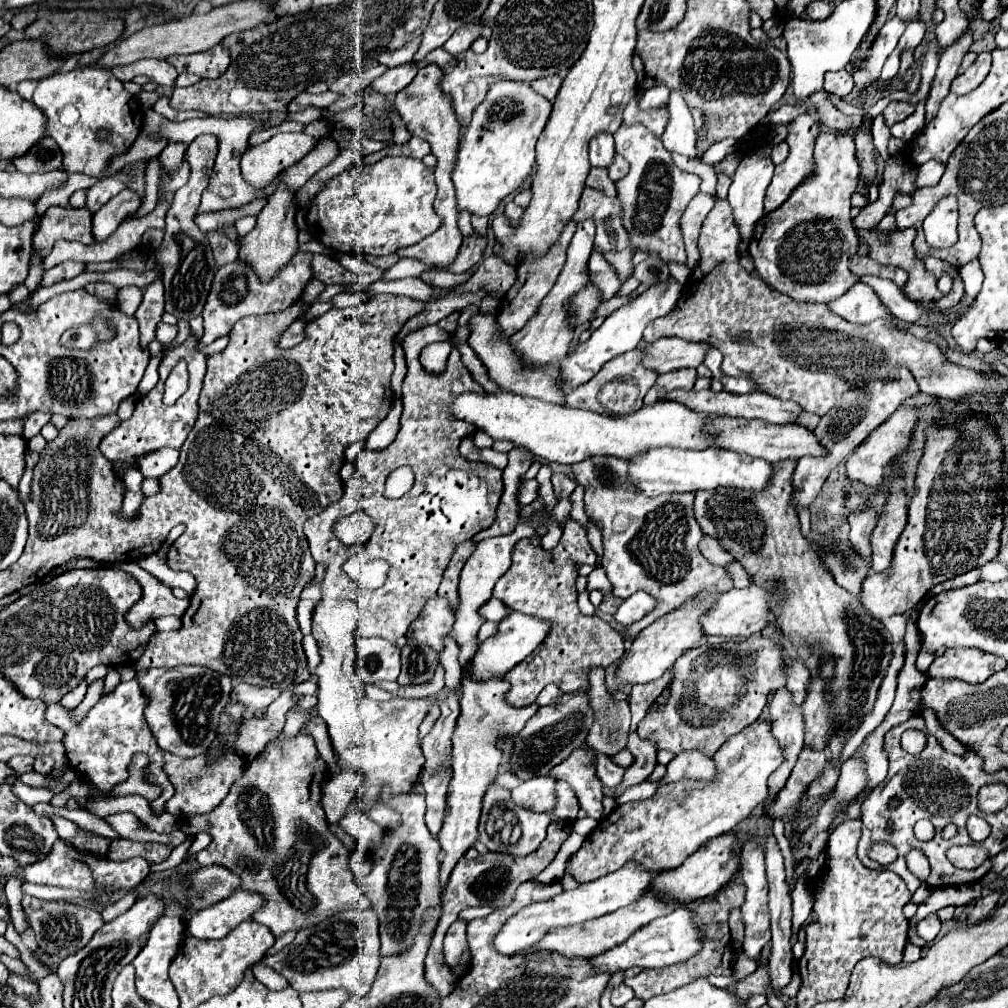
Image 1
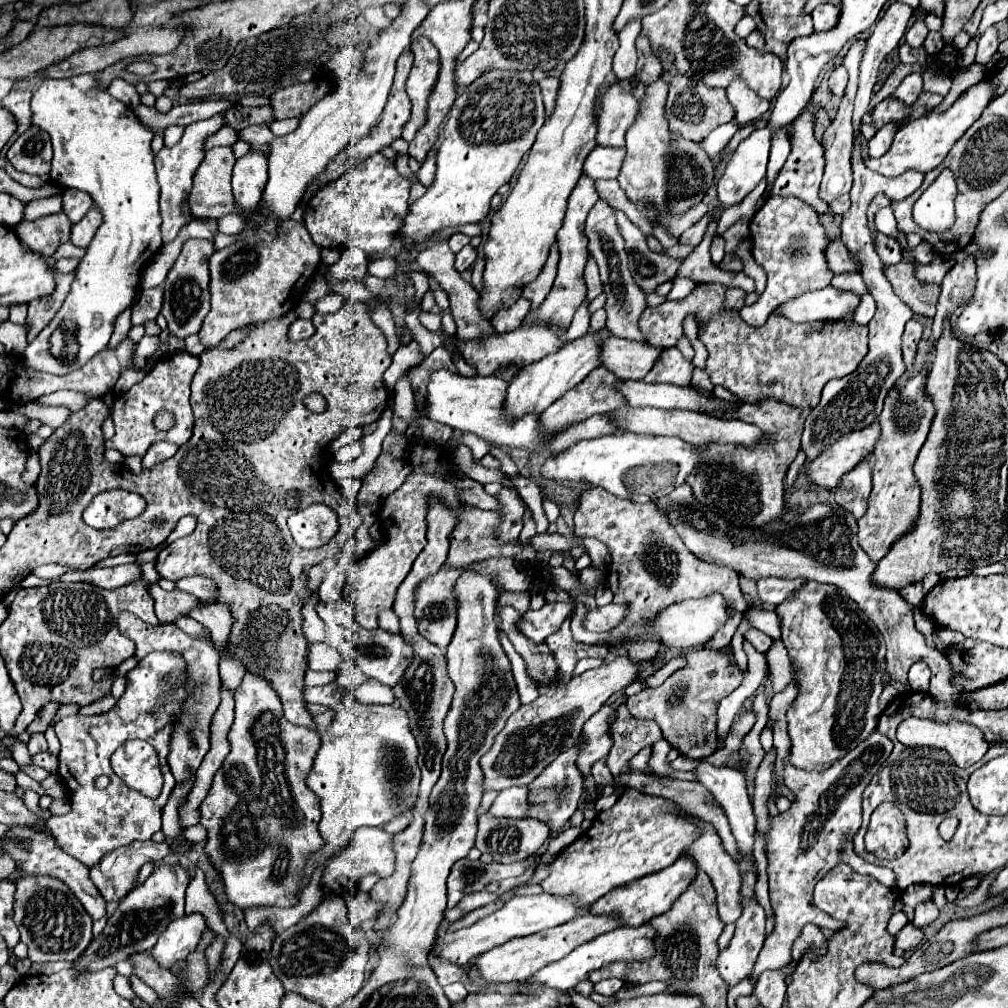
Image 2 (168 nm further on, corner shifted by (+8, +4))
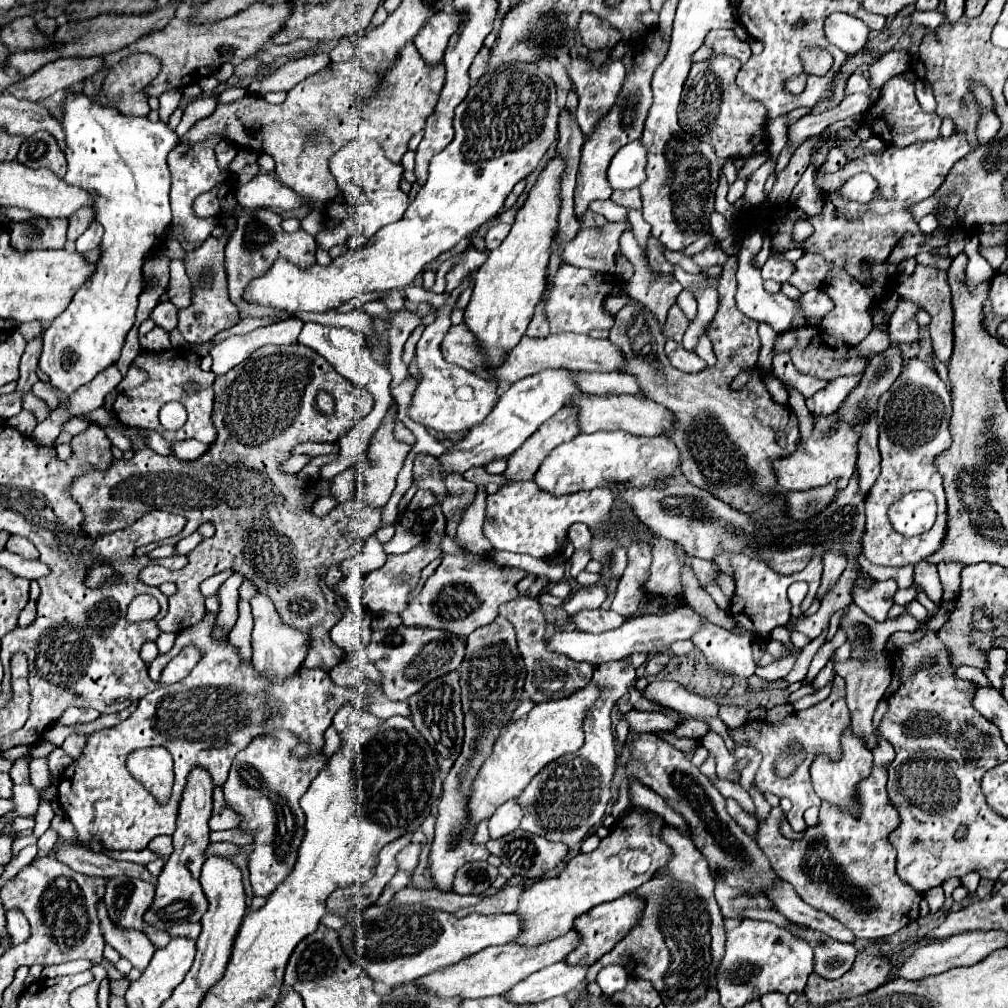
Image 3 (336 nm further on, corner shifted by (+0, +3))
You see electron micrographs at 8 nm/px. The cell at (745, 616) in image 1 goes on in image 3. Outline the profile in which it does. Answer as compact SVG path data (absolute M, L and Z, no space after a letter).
M683 605L671 613L661 613L661 615L643 615L643 617L635 617L625 621L621 627L613 629L613 631L605 631L605 633L583 633L583 631L555 631L549 641L547 647L549 651L557 653L557 655L565 655L573 661L585 661L595 665L607 663L607 661L617 661L623 659L625 655L633 655L637 651L645 651L645 653L661 653L667 651L669 645L673 641L679 639L691 639L691 635L701 627L703 617L697 615L689 605Z

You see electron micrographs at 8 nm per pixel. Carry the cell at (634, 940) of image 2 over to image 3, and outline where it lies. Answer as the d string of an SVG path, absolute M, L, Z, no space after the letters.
M561 961L529 975L513 989L509 989L503 997L507 997L511 1003L517 1003L517 1005L539 1003L555 995L565 995L585 977L585 973L587 973L587 967L575 967Z

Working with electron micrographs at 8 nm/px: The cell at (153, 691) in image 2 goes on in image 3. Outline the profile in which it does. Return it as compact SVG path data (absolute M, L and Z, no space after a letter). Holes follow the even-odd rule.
M205 613L197 625L181 631L173 649L149 665L149 675L159 679L165 665L189 643L205 649L197 667L183 681L157 687L145 695L127 721L91 733L81 755L63 773L61 779L69 781L69 789L59 789L59 803L85 843L97 837L109 851L141 851L157 835L173 835L189 771L201 767L211 775L215 787L223 787L235 755L255 737L271 735L275 729L287 729L299 737L299 745L293 749L297 759L307 759L323 749L325 729L343 705L343 687L337 687L327 671L307 667L299 667L287 679L273 683L251 661L241 661L239 651L229 643L229 635L225 639L213 637L215 619L215 613ZM145 747L165 747L173 755L175 785L165 805L157 803L127 771L127 755Z

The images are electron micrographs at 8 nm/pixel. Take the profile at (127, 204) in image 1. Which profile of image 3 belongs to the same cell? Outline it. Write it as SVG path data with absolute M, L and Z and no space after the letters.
M91 223L89 229L77 239L77 251L85 253L95 249L101 243L101 237L103 237L103 227L99 223Z

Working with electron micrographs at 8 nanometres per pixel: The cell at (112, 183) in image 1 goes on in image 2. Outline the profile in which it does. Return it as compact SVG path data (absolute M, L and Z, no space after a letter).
M65 190L63 192L63 212L69 216L69 220L73 224L79 222L91 206L93 206L93 198L89 198L89 194L85 194L83 190Z

